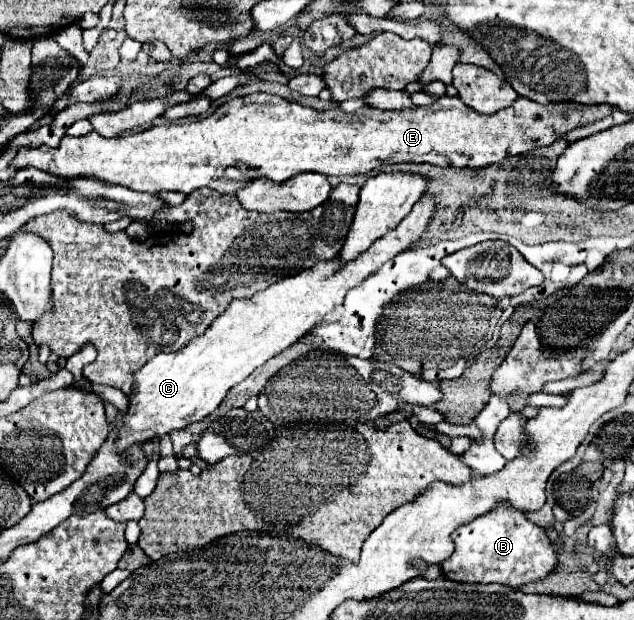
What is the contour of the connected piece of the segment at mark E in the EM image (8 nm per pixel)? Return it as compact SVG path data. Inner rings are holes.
M249 94L247 98L233 98L213 114L187 122L187 124L169 124L169 126L151 126L137 134L121 134L113 138L99 136L97 132L91 132L81 138L65 136L57 148L35 148L35 150L19 150L17 158L17 170L21 168L39 168L43 172L49 172L63 180L73 178L95 178L107 184L125 186L129 190L137 192L193 192L197 188L213 188L221 194L237 192L245 182L251 182L253 178L267 178L271 182L285 182L295 174L301 172L321 172L325 176L353 176L353 174L367 174L369 170L375 170L375 166L381 164L401 164L401 162L427 162L435 166L455 166L455 168L485 168L489 164L501 162L509 156L525 154L525 148L541 148L549 146L555 140L563 138L569 130L593 124L601 118L611 114L611 108L607 104L599 106L583 106L583 104L535 104L529 98L517 98L515 104L511 104L505 110L499 110L491 116L477 114L469 106L465 106L457 96L441 96L431 106L419 106L415 110L359 110L359 112L343 112L339 108L333 110L315 110L305 108L301 104L293 104L283 100L281 96L271 94ZM229 166L237 166L241 170L241 180L229 182L225 178L225 170Z

